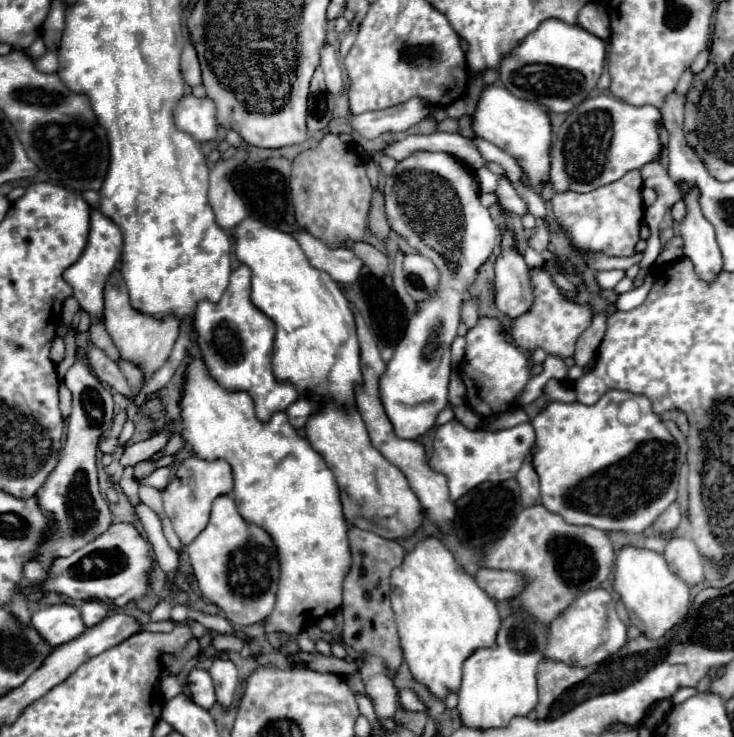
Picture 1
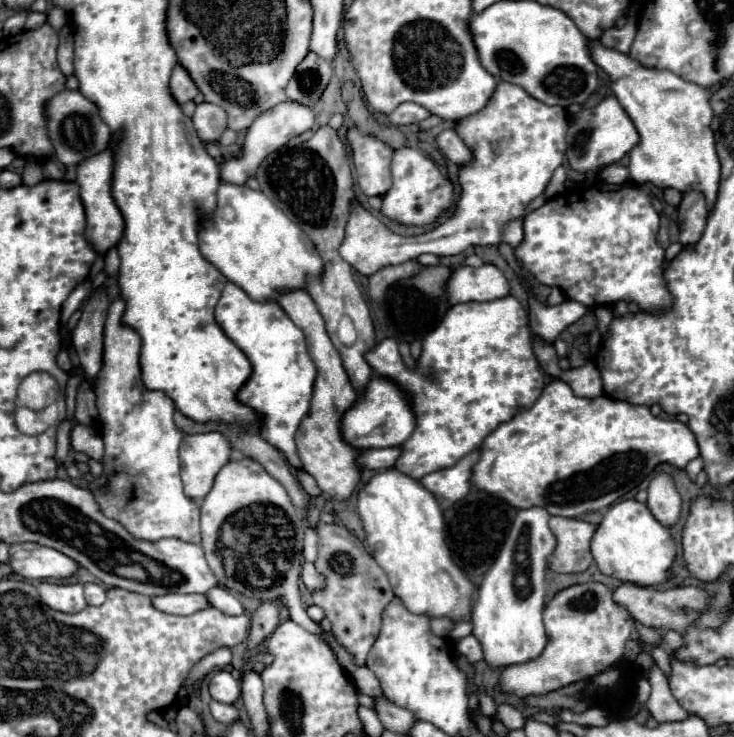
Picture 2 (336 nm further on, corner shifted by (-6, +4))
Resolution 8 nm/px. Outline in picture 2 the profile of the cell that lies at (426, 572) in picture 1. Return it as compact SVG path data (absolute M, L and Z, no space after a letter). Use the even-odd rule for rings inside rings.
M389 469L375 475L361 491L357 511L363 521L375 561L383 567L393 593L413 615L447 617L453 623L471 621L475 585L455 567L445 543L446 524L437 499L409 475Z

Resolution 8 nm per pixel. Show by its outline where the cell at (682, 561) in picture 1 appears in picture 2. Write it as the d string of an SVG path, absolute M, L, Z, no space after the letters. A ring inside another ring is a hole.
M665 473L657 475L651 481L647 493L649 493L647 507L655 515L655 519L659 523L663 523L663 527L671 529L675 523L679 523L679 519L681 519L681 497L679 497L673 481Z

